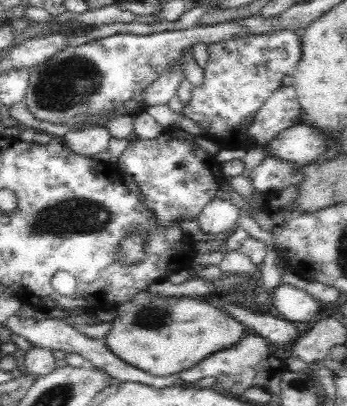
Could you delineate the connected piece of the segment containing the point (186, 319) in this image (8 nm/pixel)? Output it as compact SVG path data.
M142 291L116 308L113 327L103 340L124 363L152 375L165 376L180 373L211 353L234 345L246 330L223 309L203 299L152 296Z

